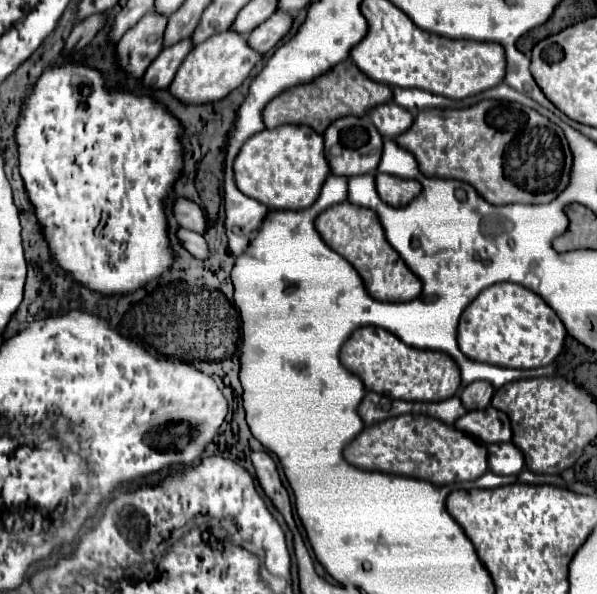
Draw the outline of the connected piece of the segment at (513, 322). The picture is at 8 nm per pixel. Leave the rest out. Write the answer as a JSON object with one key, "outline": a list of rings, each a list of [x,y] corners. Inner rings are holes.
{"outline":[[[494,283],[484,289],[462,313],[458,347],[474,359],[512,369],[536,369],[550,365],[562,351],[566,327],[540,295],[518,283]]]}

